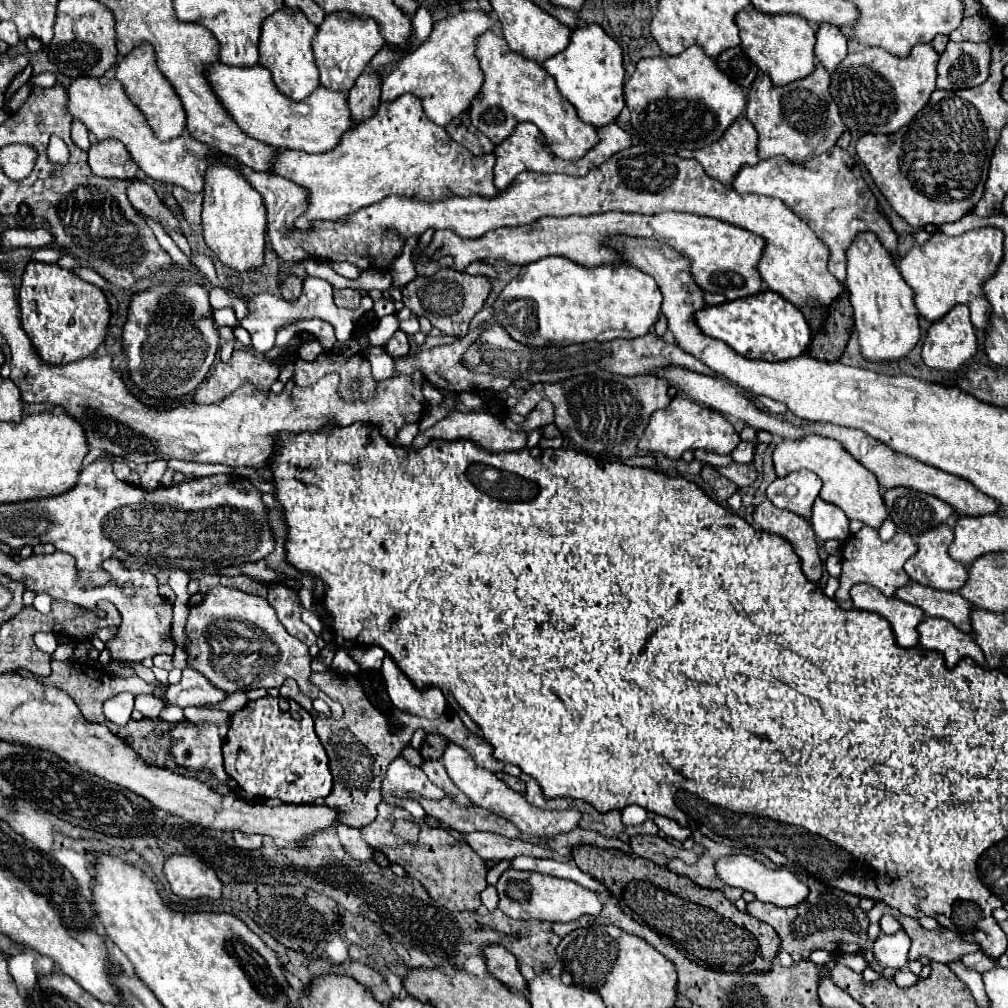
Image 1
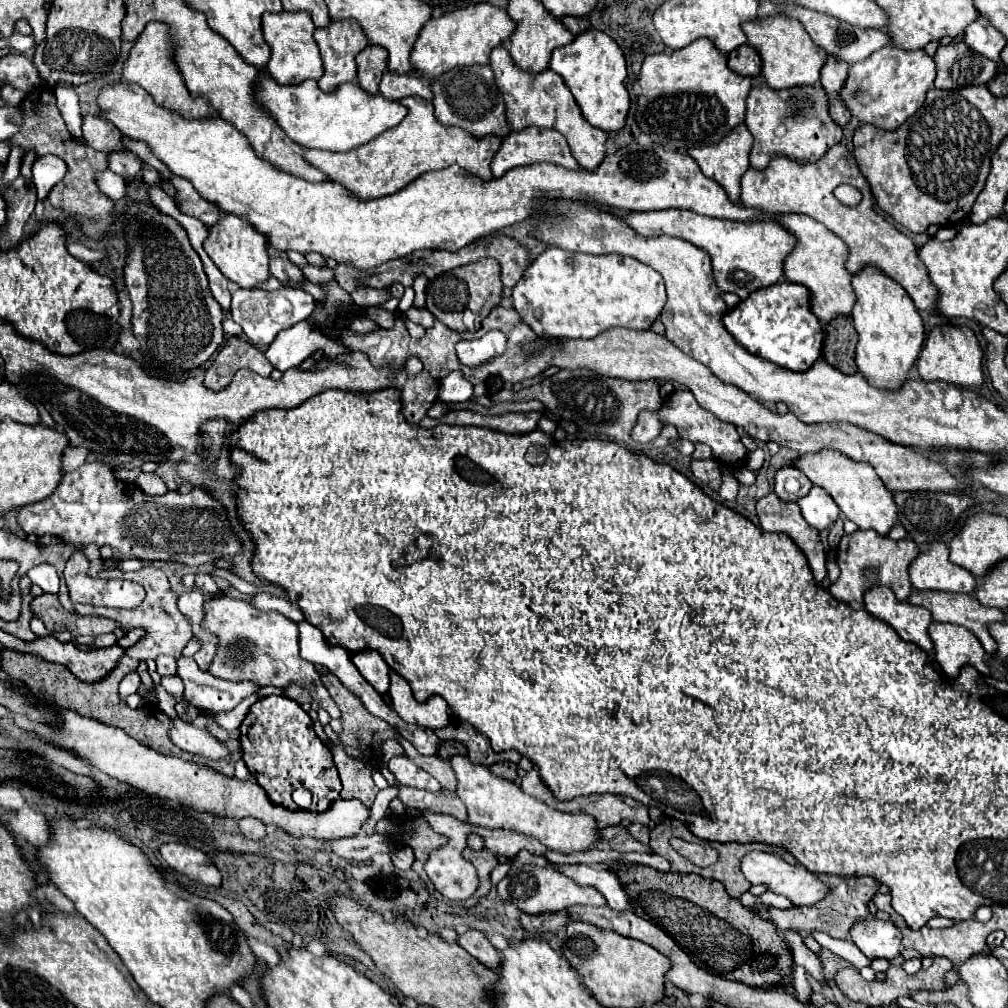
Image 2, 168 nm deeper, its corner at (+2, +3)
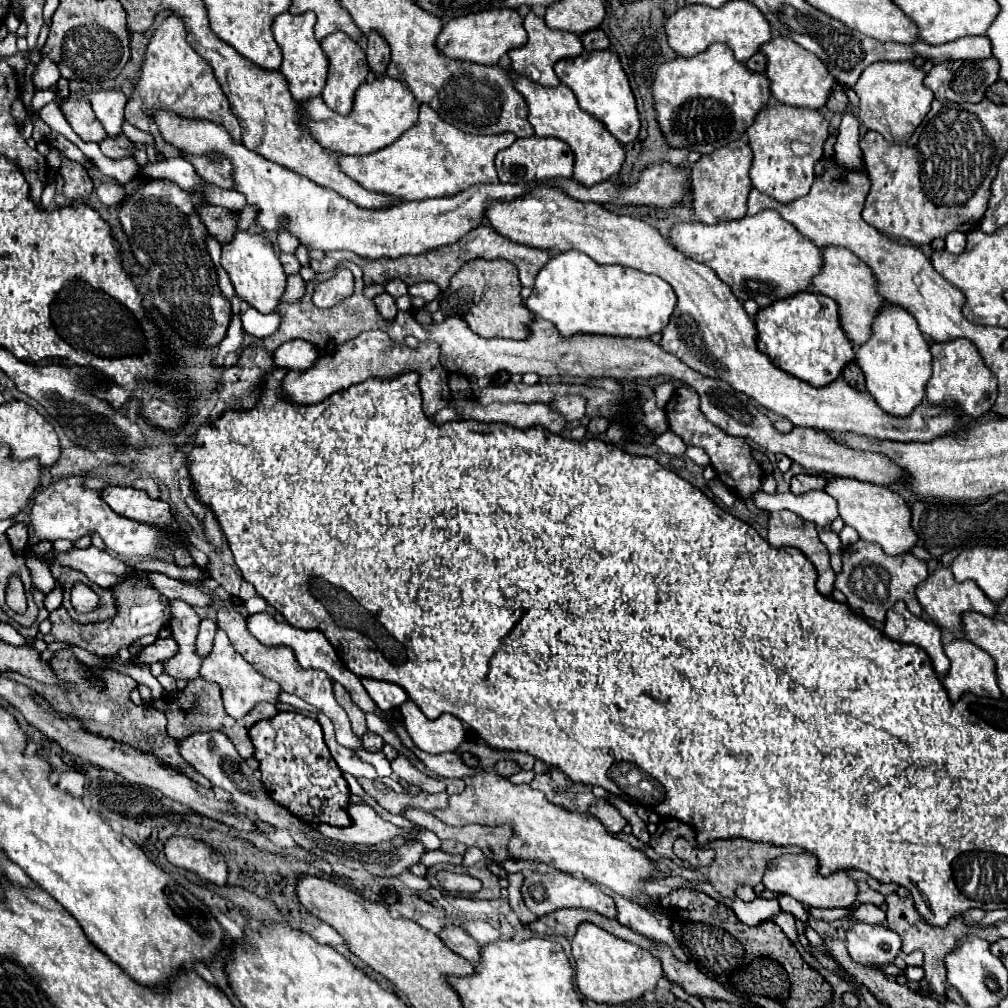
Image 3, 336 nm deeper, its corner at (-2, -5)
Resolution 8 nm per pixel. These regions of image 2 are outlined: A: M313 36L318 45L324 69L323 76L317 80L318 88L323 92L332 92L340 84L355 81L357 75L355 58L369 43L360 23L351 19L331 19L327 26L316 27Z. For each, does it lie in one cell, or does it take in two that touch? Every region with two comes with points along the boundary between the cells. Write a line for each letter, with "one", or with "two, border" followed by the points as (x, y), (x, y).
A: one

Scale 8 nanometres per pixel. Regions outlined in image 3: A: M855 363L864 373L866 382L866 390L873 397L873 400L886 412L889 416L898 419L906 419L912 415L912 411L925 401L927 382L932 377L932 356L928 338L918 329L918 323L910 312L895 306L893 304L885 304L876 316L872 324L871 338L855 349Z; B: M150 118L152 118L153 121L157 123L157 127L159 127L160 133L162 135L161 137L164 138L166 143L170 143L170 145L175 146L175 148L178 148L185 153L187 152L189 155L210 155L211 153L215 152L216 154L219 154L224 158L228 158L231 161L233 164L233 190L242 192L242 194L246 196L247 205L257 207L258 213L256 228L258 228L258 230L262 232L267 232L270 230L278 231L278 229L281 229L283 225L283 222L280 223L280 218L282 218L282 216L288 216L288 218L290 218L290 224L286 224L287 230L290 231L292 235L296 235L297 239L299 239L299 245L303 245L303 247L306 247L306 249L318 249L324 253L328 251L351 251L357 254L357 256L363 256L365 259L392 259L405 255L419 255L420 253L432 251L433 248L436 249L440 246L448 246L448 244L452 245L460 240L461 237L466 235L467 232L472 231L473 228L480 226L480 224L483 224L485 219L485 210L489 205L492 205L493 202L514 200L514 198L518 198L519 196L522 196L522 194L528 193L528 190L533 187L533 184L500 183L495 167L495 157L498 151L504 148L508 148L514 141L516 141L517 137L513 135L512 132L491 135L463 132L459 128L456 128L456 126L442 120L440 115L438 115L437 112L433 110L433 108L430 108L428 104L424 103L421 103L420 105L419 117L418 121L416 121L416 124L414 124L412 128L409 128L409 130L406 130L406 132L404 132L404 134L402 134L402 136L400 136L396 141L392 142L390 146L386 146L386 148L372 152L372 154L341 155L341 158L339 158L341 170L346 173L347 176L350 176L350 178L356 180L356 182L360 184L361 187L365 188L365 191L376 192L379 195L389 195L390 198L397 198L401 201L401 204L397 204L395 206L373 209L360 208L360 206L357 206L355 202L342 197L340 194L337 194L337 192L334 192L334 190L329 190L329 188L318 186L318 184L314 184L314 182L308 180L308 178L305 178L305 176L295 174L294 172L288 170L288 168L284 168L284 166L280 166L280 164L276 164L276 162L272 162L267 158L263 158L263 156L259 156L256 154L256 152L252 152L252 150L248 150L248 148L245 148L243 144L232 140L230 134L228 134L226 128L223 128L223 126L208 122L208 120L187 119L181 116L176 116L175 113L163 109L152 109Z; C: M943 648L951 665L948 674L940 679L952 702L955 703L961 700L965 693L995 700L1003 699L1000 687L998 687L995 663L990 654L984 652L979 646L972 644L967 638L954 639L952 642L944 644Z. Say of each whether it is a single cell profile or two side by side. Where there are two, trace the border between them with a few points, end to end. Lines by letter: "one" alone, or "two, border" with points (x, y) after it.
A: one
B: two, border (499, 183), (476, 183), (451, 195), (401, 201)
C: one

